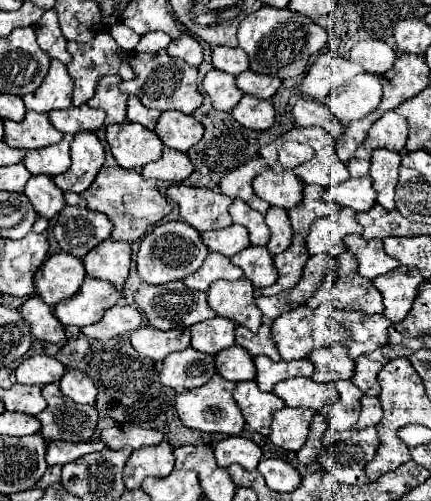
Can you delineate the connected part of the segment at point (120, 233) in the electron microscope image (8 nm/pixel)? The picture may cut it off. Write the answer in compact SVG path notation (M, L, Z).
M118 165L102 167L94 183L84 193L80 193L80 197L86 199L88 209L108 215L108 219L114 225L110 235L110 239L114 241L128 241L128 243L136 241L172 211L172 205L168 203L168 199L162 197L162 193L158 191L156 181L144 179L138 169L122 169Z

